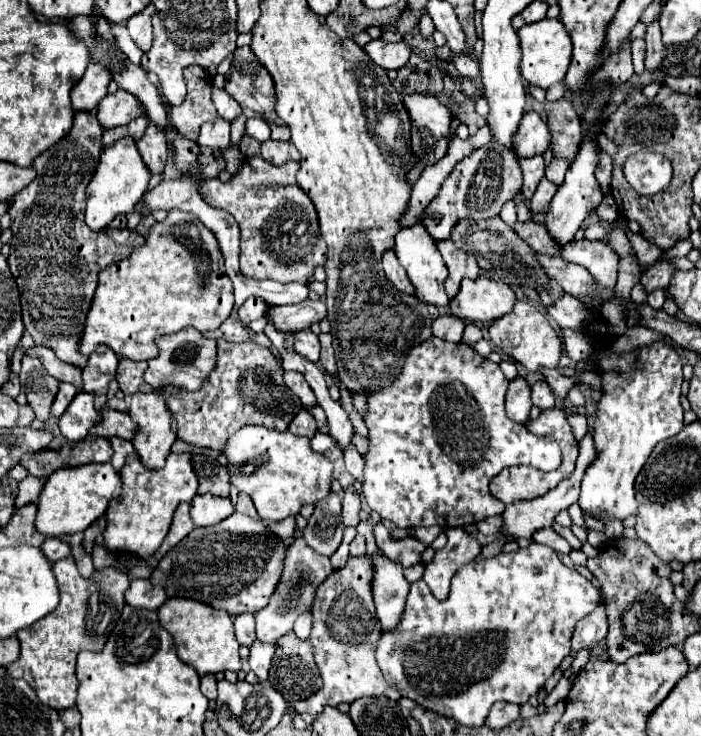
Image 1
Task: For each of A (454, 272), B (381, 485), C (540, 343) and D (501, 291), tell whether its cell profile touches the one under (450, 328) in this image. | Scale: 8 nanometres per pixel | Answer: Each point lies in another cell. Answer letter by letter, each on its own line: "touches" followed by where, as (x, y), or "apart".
A: apart
B: touches (446, 340)
C: apart
D: touches (459, 317)

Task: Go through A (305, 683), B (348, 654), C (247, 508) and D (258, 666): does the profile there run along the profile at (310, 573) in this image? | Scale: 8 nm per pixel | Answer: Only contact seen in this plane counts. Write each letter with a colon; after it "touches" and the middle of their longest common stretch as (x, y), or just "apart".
A: touches (282, 636)
B: touches (317, 589)
C: apart
D: touches (264, 641)

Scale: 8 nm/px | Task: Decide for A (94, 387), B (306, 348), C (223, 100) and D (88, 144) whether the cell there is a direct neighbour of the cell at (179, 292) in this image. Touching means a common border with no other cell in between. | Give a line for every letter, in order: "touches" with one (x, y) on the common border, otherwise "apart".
A: touches (109, 348)
B: apart
C: apart
D: touches (95, 291)

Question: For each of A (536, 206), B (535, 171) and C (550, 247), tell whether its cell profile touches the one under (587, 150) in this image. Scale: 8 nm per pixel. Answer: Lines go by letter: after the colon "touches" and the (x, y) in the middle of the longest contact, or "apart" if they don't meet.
A: touches (551, 201)
B: apart
C: touches (553, 235)

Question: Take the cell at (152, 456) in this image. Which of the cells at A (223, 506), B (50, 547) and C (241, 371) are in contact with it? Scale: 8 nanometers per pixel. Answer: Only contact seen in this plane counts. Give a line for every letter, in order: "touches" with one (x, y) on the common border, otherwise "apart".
A: apart
B: apart
C: touches (170, 412)

